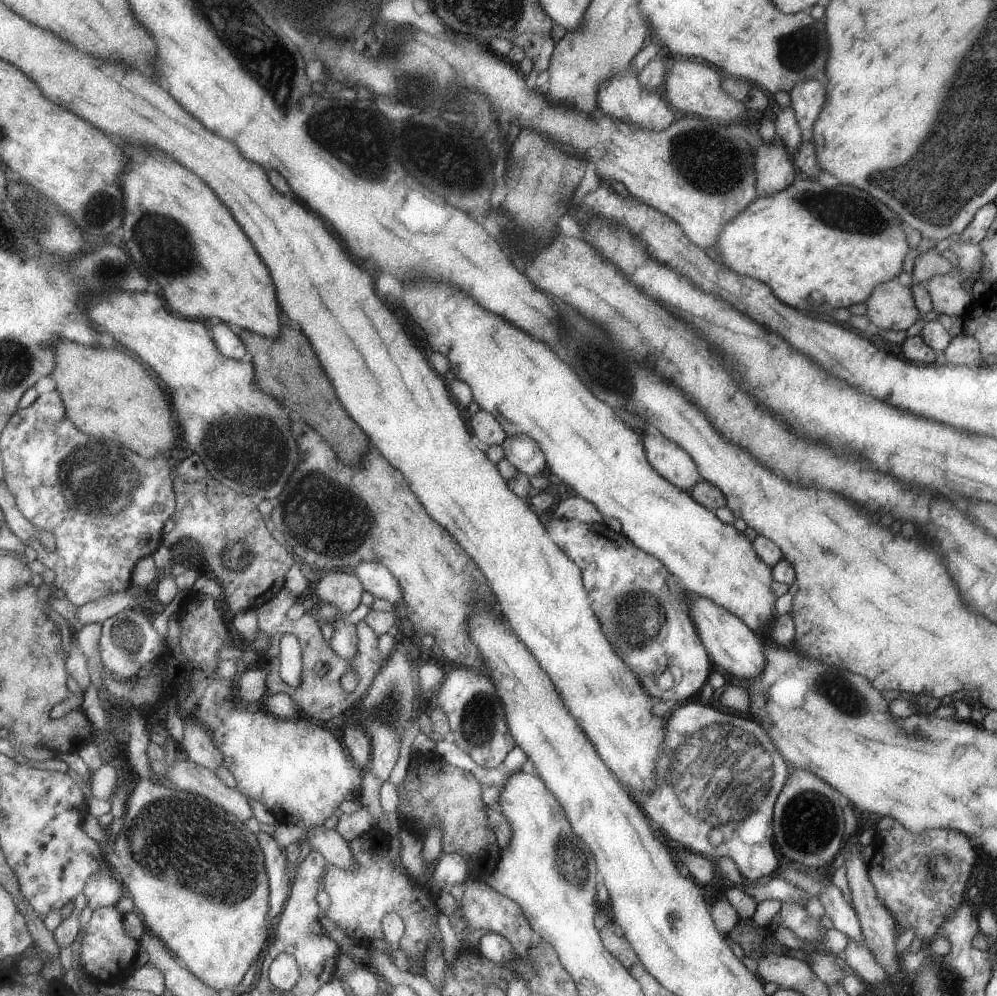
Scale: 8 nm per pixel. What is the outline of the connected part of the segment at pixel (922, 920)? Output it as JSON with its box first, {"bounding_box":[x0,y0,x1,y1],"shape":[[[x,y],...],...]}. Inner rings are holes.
{"bounding_box":[867,816,976,942],"shape":[[[891,816],[880,817],[872,842],[874,854],[867,867],[878,898],[892,912],[898,928],[914,928],[922,942],[931,942],[943,924],[966,896],[966,882],[976,862],[972,840],[954,829],[928,829],[910,832]]]}

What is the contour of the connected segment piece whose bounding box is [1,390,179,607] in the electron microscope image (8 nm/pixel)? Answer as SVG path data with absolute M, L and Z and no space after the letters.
M58 390L40 395L30 408L21 408L6 427L1 445L6 465L5 484L17 494L22 512L37 527L56 536L53 551L46 550L38 538L31 540L38 550L39 561L57 575L50 588L65 592L76 607L82 607L133 587L138 564L158 552L164 542L166 522L179 507L175 476L166 454L144 458L117 440L85 433L69 417Z

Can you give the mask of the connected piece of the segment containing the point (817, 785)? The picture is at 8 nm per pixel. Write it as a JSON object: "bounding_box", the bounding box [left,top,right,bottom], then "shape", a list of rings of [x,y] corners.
{"bounding_box":[772,769,847,871],"shape":[[[792,769],[776,799],[772,817],[774,842],[780,848],[780,854],[792,863],[806,866],[807,871],[822,871],[823,866],[845,847],[842,808],[847,803],[838,790],[830,788],[806,769]]]}

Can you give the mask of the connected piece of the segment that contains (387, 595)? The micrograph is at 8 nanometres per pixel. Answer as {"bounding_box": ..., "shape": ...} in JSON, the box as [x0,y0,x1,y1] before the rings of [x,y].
{"bounding_box":[352,562,404,604],"shape":[[[362,562],[352,572],[362,580],[367,591],[378,599],[385,599],[394,604],[404,598],[404,590],[398,578],[382,562]]]}

